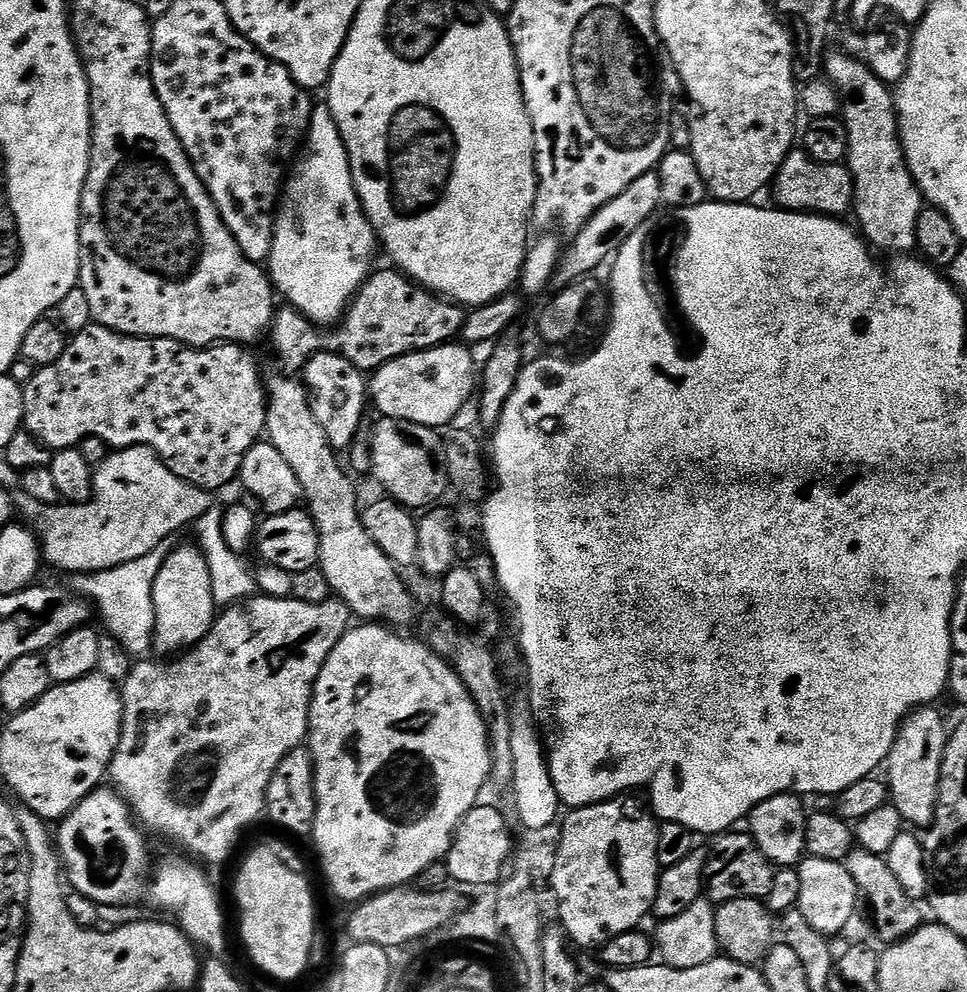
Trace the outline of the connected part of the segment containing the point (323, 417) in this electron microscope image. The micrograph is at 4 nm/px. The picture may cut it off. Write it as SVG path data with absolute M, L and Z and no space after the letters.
M338 352L316 353L302 370L302 383L308 389L308 404L318 418L318 426L326 430L326 438L337 450L347 450L356 441L358 430L365 423L366 376Z

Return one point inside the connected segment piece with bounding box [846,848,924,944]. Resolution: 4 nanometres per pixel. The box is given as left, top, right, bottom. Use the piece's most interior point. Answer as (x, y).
(895, 916)

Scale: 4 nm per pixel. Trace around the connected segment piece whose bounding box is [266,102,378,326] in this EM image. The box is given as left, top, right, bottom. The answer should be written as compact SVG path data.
M320 102L313 107L312 124L308 128L303 156L295 165L294 174L287 177L282 189L274 228L274 246L267 258L266 268L275 291L283 299L285 296L288 299L285 301L291 307L304 313L317 326L332 326L345 315L350 301L360 291L364 281L372 275L372 259L376 256L376 248L378 252L378 241L376 231L368 221L368 215L364 213L364 207L356 193L348 151L338 126L332 121L332 112L327 103Z

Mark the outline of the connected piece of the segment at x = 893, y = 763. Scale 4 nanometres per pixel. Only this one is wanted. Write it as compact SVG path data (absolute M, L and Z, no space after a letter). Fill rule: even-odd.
M925 706L905 717L886 761L886 783L891 807L896 808L909 825L917 824L920 830L927 829L936 816L942 758L950 735L950 728L944 725L943 718L936 710L935 707Z

